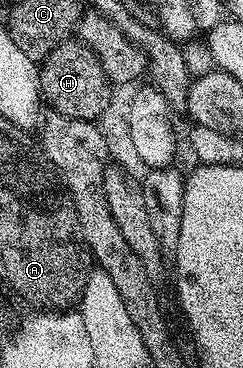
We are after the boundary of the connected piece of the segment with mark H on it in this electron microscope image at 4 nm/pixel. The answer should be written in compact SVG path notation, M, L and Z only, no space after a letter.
M64 41L42 60L39 72L39 94L42 102L58 115L70 119L98 120L98 115L111 103L113 84L107 78L99 58L82 42Z

